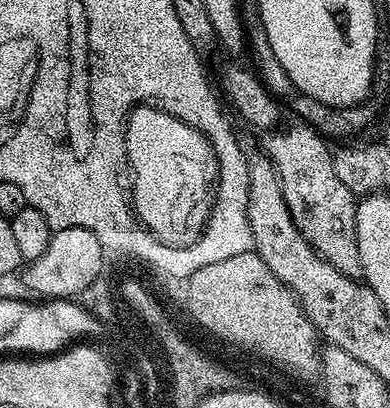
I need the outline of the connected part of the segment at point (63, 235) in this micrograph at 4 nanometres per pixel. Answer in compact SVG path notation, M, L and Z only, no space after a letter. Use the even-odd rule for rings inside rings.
M71 227L55 232L44 252L23 268L22 276L24 275L25 285L34 294L49 295L46 297L52 301L67 300L69 297L79 296L80 292L87 290L89 285L102 275L104 259L105 249L98 237L94 237L94 233Z

